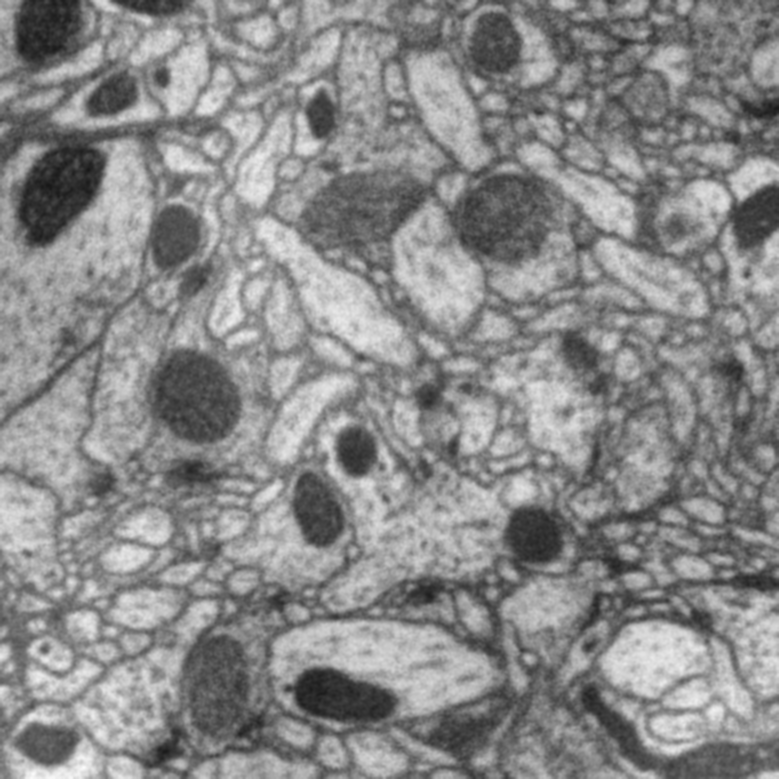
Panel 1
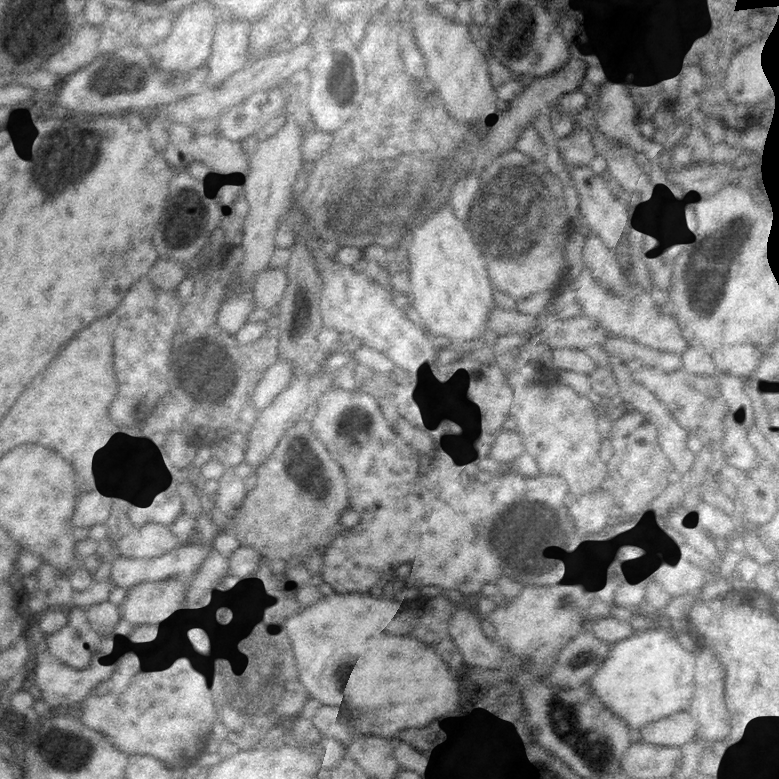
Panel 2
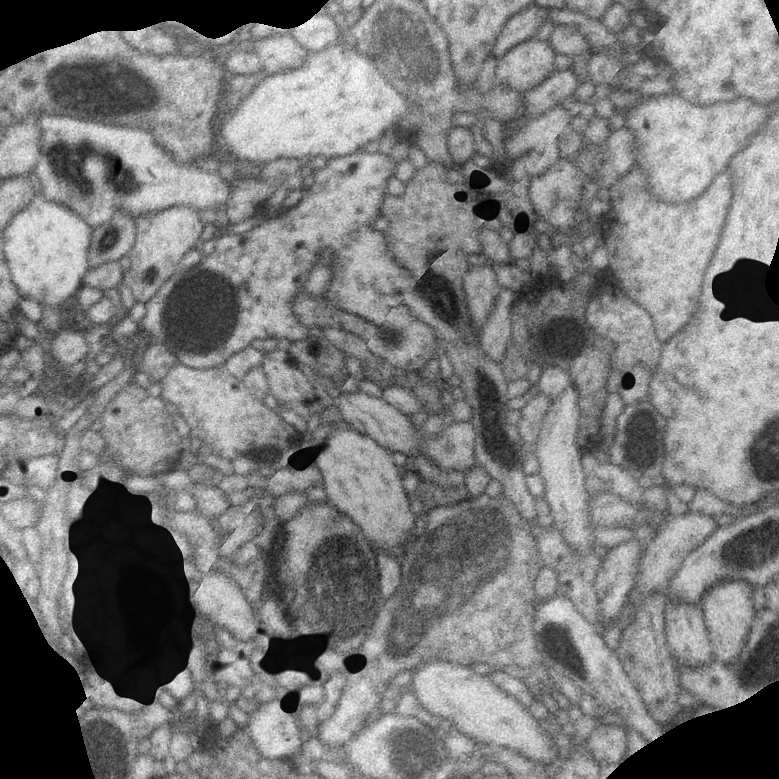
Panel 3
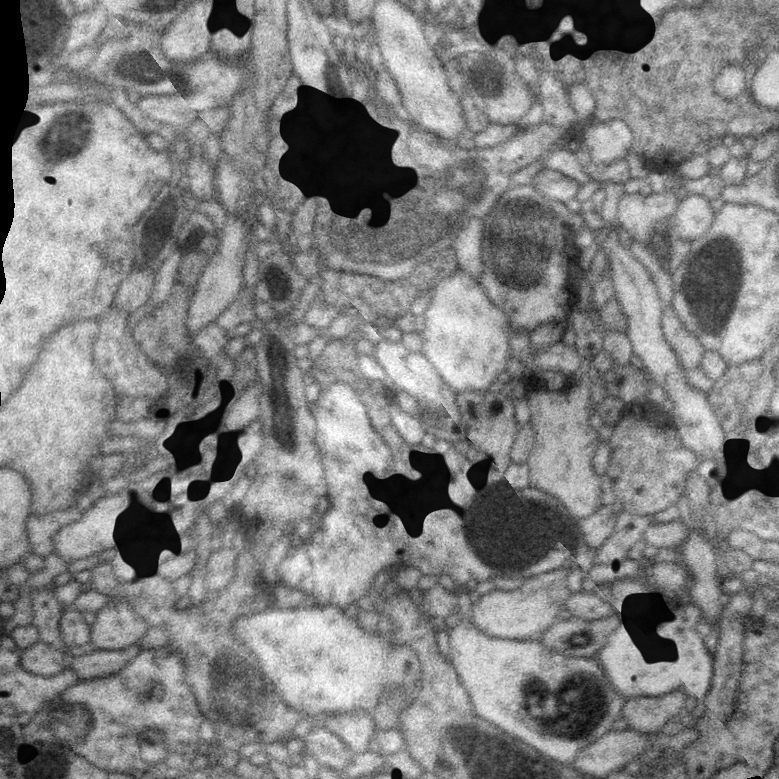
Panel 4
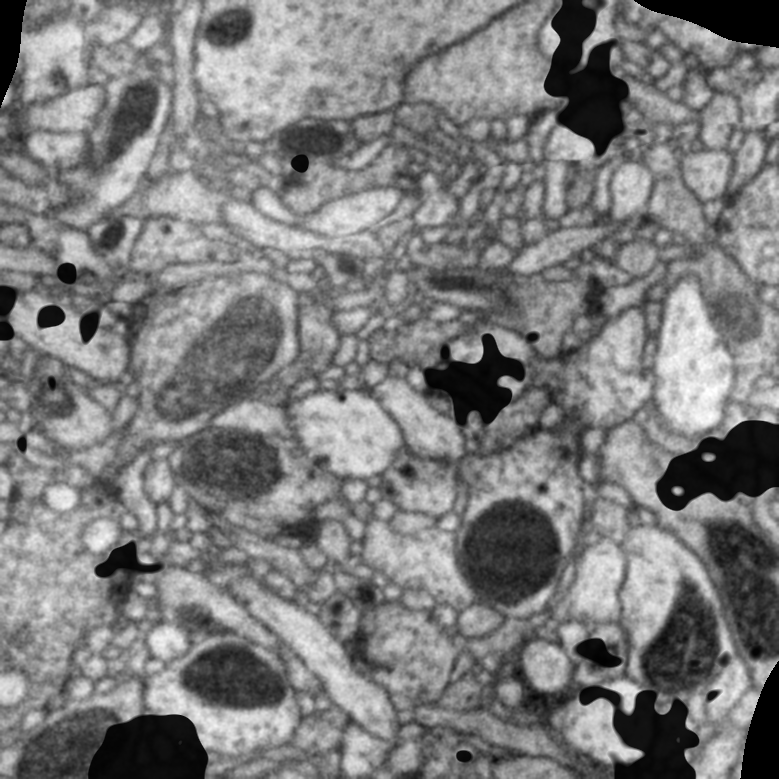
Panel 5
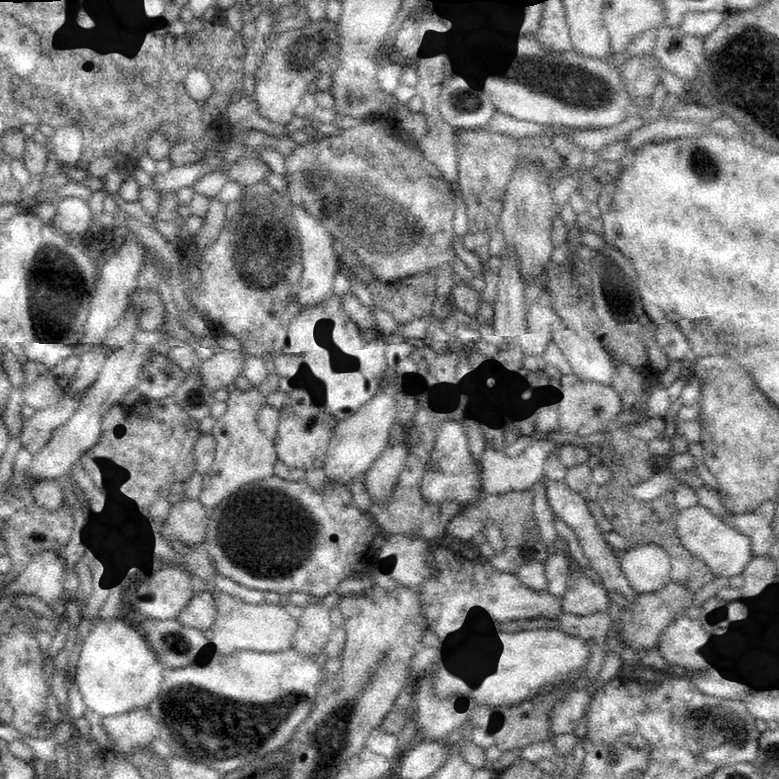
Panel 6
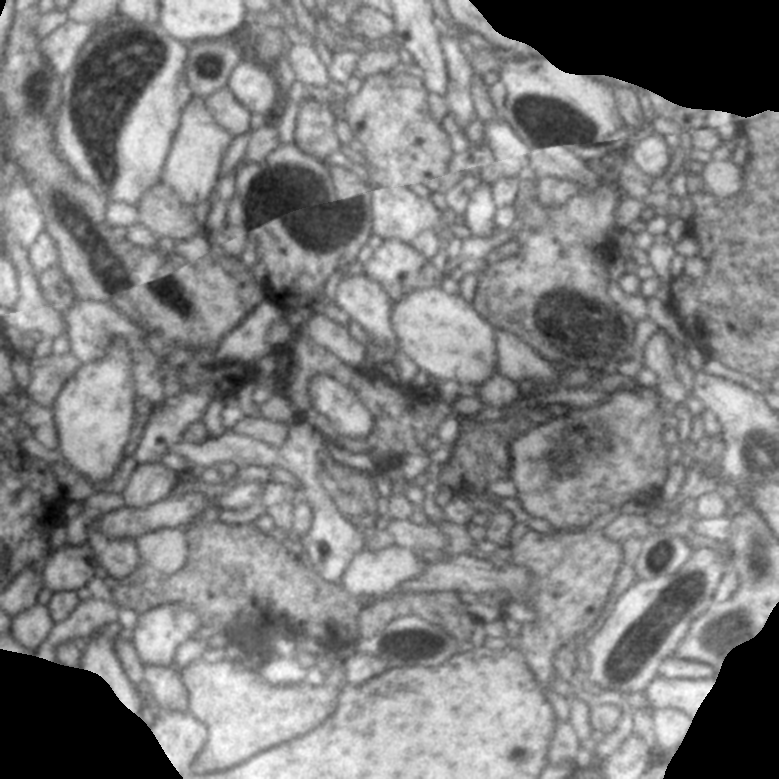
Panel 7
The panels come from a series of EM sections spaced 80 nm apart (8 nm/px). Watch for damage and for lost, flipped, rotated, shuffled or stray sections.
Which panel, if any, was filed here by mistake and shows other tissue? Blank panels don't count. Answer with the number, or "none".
none

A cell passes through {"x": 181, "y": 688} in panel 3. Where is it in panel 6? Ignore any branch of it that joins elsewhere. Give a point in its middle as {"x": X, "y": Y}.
{"x": 73, "y": 217}

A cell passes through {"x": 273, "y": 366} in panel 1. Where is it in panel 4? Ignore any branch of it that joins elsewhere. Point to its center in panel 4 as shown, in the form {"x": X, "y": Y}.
{"x": 244, "y": 413}

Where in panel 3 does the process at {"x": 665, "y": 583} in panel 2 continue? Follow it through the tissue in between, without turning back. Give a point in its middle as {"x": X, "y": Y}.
{"x": 70, "y": 347}

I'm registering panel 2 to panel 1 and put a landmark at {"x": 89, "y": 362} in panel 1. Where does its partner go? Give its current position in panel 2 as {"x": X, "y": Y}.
{"x": 110, "y": 323}

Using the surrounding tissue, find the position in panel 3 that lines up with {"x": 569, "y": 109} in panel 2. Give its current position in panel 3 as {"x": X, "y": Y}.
{"x": 314, "y": 716}

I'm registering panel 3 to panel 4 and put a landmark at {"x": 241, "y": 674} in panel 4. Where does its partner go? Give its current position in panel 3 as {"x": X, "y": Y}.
{"x": 404, "y": 58}

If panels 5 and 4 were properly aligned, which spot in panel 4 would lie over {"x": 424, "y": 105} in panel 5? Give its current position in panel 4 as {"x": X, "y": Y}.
{"x": 92, "y": 356}

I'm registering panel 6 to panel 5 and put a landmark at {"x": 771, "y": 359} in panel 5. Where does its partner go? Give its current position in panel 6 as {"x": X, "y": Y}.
{"x": 508, "y": 742}

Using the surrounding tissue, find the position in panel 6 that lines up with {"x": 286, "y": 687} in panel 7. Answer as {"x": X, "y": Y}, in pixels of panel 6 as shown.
{"x": 719, "y": 415}

